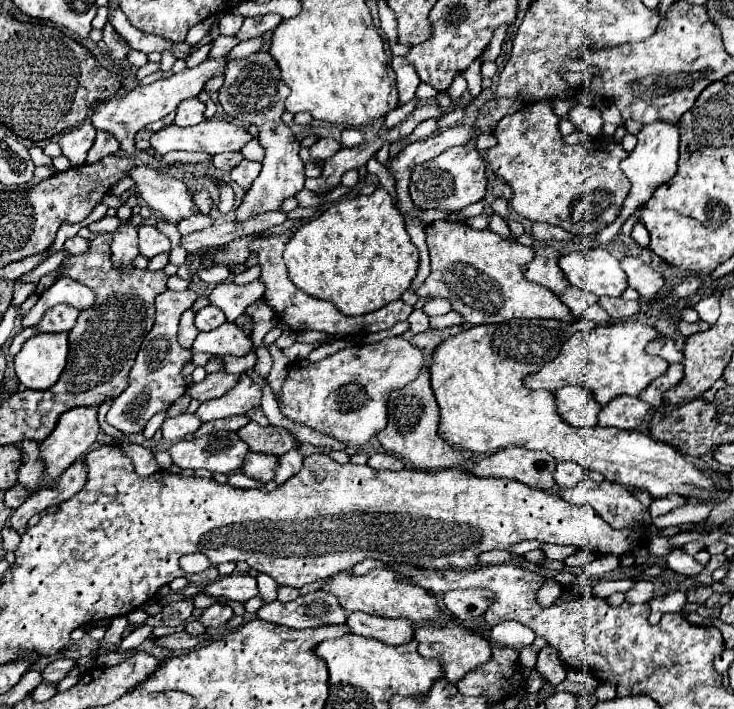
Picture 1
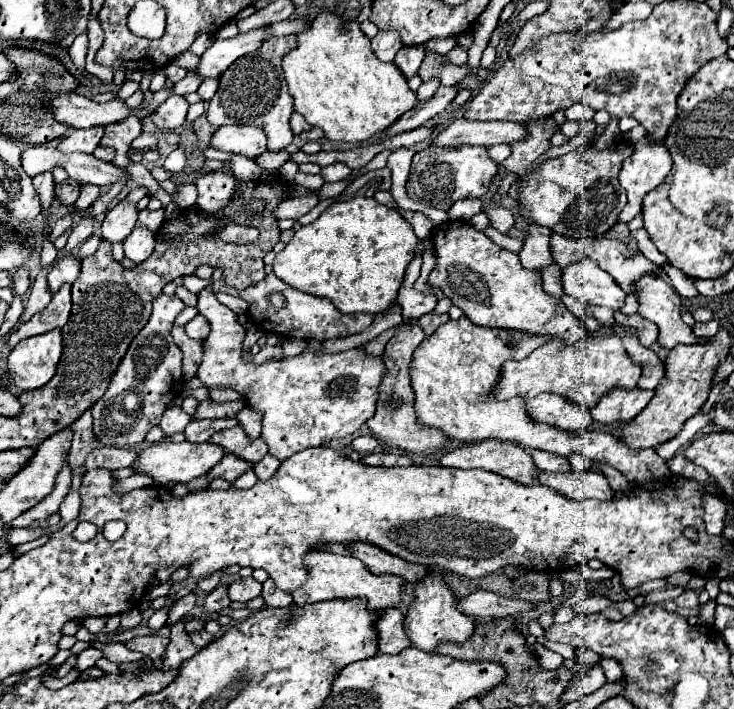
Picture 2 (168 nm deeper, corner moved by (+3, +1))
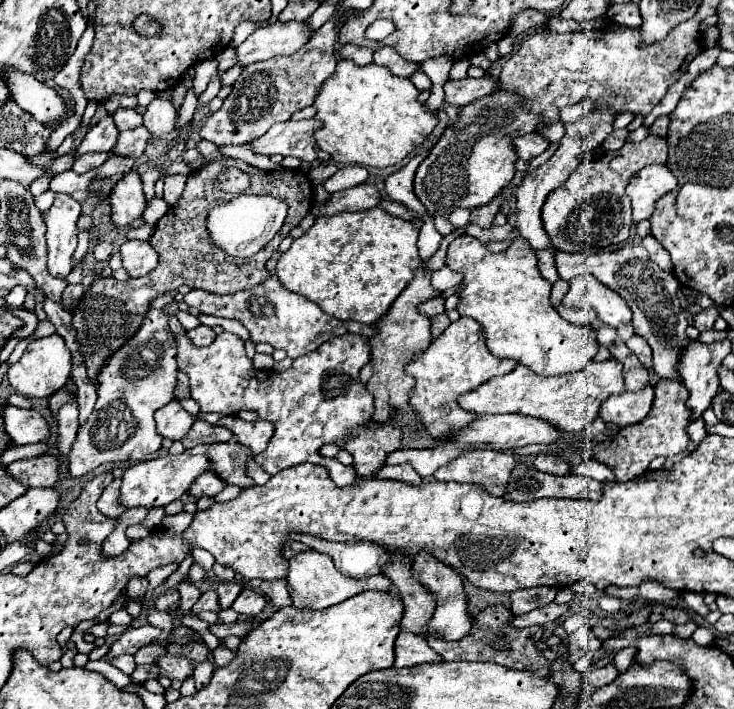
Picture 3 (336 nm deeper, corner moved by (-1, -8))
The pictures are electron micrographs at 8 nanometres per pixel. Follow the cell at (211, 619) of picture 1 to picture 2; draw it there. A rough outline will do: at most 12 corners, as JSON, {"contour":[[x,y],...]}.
{"contour":[[228,584],[206,596],[204,612],[212,616],[230,604]]}

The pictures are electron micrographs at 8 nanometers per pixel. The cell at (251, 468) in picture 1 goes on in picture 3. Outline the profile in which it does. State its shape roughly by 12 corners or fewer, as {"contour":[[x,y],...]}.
{"contour":[[214,473],[200,475],[188,489],[190,495],[218,495],[226,485]]}

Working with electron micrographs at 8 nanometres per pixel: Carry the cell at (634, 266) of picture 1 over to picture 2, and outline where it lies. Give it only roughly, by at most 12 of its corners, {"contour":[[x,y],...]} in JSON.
{"contour":[[662,278],[638,282],[638,314],[658,346],[708,342],[680,318],[682,300]]}

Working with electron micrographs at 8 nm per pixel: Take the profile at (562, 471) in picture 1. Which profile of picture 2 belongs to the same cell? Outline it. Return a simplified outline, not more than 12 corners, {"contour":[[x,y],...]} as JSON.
{"contour":[[532,450],[538,470],[570,472],[564,456]]}

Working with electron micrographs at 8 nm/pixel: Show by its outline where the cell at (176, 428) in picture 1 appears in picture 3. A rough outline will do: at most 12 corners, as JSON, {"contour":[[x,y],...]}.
{"contour":[[178,401],[158,409],[158,433],[180,441],[194,417]]}

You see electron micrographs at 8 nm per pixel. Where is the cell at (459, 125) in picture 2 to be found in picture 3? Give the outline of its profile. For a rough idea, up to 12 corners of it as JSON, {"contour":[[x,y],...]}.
{"contour":[[538,133],[512,139],[514,151],[524,161],[538,157],[548,143]]}

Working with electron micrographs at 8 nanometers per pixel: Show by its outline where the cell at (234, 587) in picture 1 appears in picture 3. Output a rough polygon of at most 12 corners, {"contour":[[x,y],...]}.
{"contour":[[242,589],[232,609],[258,615],[266,605],[264,595]]}

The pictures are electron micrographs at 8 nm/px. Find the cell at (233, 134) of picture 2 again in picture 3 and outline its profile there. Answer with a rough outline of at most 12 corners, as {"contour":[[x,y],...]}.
{"contour":[[286,121],[252,143],[260,155],[312,163],[318,121]]}

